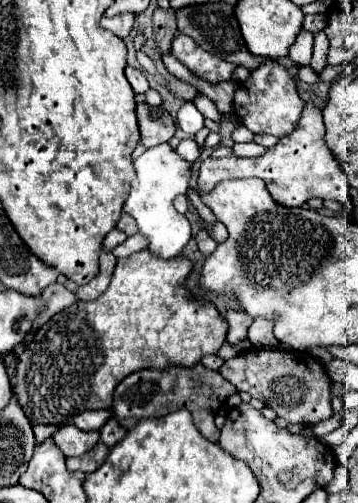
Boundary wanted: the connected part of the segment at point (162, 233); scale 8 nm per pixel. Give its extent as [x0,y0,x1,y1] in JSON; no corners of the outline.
[127,143,191,259]

